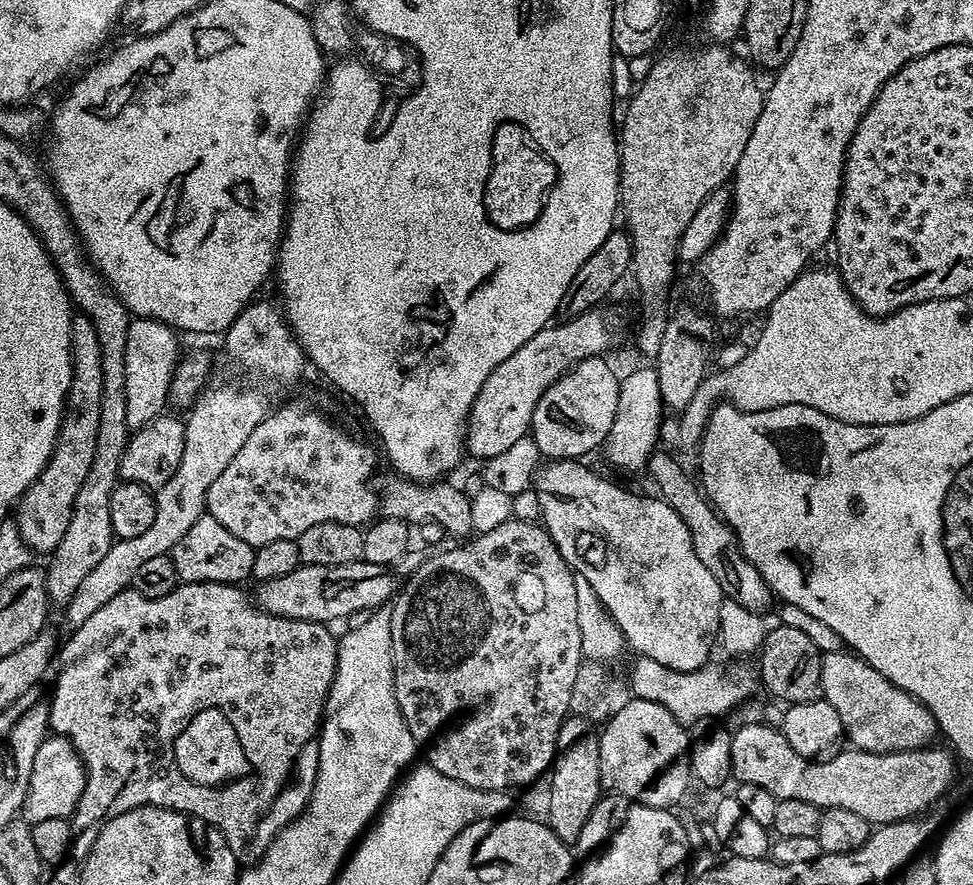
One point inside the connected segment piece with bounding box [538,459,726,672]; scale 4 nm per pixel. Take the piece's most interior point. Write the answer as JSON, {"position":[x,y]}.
{"position":[637,554]}

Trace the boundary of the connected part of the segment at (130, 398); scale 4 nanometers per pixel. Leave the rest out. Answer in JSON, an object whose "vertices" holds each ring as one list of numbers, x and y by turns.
{"vertices":[[133,319,126,342,126,422,129,429,144,428,165,415,170,404,172,377,182,359,177,329,160,320]]}

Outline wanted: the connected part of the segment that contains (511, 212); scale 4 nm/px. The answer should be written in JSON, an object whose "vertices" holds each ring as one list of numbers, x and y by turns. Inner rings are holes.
{"vertices":[[511,122,499,124,496,127,496,137,492,139,492,175,488,177,488,189,484,191,484,205,488,211,489,220,499,228,527,228,544,211,544,205,556,186,557,175,556,165,537,146,523,124]]}

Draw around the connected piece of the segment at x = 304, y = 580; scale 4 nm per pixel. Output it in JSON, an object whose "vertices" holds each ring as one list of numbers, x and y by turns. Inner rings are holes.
{"vertices":[[363,559,342,566,301,564,291,574,286,574,286,578,259,581,255,585,254,600,263,612,282,618,333,622,343,616,352,616,355,612,364,611,364,614,368,614,383,609,380,607,393,599,398,588,398,584,384,572,387,572,385,565,368,564]]}

